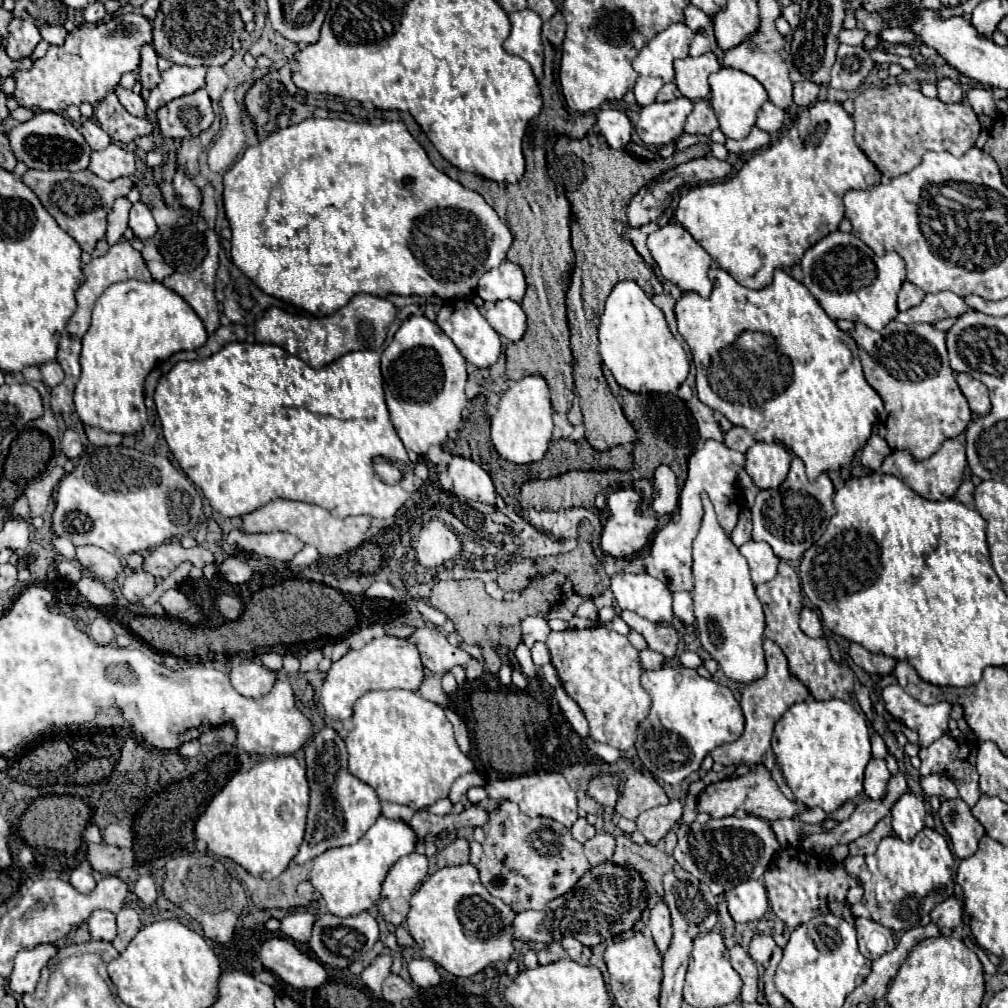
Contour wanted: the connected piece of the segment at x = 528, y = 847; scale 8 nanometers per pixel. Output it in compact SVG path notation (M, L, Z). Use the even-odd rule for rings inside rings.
M503 801L499 809L491 811L483 831L483 855L477 863L481 885L493 897L499 897L505 905L511 905L517 913L527 909L543 909L547 901L567 893L591 867L583 853L583 845L573 839L565 825L549 817L531 819L511 801Z

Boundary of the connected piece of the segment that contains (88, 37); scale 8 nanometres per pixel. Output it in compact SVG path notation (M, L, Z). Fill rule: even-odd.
M139 13L111 17L101 25L81 25L67 35L65 45L49 47L47 55L37 59L29 71L13 73L17 81L13 97L27 109L53 113L65 113L69 103L99 103L107 93L115 91L123 73L139 67L139 49L141 45L151 43L151 29L151 21Z

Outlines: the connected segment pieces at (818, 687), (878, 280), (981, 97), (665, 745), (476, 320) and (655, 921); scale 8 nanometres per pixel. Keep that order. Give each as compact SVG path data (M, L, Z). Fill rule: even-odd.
M785 561L779 563L779 573L775 579L769 583L763 583L757 587L757 597L763 603L767 627L765 627L765 637L775 641L781 651L785 653L789 661L791 673L809 689L809 693L817 701L827 701L827 699L843 699L849 701L853 695L855 687L855 673L849 673L841 665L837 665L829 653L827 639L811 639L799 629L799 613L803 609L803 593L801 593L801 583L799 575L789 567Z
M835 231L805 251L801 269L805 273L803 285L831 319L859 321L869 329L879 331L897 317L897 291L905 281L905 263L895 251L877 257L853 233Z
M975 87L967 93L967 99L975 113L985 113L989 117L996 119L1000 114L995 101L993 101L993 90L987 87Z
M663 663L659 669L645 669L641 683L653 703L647 719L639 725L635 749L641 763L659 781L669 785L681 783L699 771L707 753L743 735L743 713L731 689L703 679L695 669Z
M461 299L461 301L449 301L441 307L435 323L443 329L443 333L455 343L455 347L459 349L459 353L465 357L467 363L475 365L475 367L491 367L493 363L497 363L497 357L501 353L501 339L499 333L487 323L487 319L479 313L479 309L469 301L469 299Z
M665 903L651 909L649 919L649 931L653 935L653 941L661 953L665 953L671 945L671 915Z

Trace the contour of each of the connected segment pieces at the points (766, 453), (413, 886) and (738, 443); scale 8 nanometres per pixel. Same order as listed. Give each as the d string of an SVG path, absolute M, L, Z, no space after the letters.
M755 443L745 453L745 471L757 489L779 487L789 473L791 455L779 443Z
M409 853L391 867L383 881L381 899L377 903L379 915L387 923L397 927L405 921L409 913L409 899L427 877L427 867L427 857L419 853Z
M731 427L727 433L725 433L725 441L723 441L729 449L735 449L739 453L745 453L753 443L755 439L749 435L747 429L743 427Z

